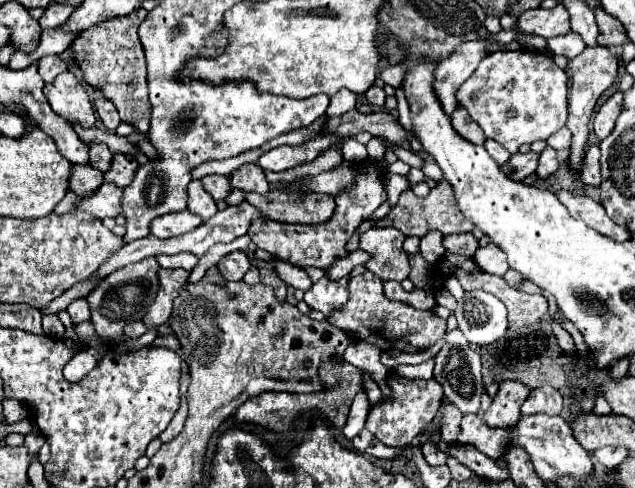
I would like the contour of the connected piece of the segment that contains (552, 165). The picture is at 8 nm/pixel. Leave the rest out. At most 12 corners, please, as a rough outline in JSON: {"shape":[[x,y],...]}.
{"shape":[[545,147],[539,159],[537,175],[545,179],[559,167],[557,151]]}

